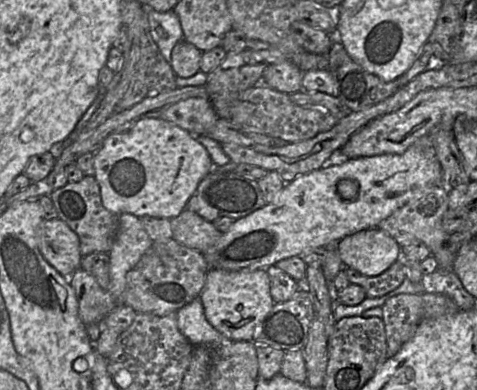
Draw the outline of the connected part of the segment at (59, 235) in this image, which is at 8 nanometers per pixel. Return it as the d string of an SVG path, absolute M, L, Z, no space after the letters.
M42 220L37 243L45 260L63 276L81 268L79 236L63 220Z

